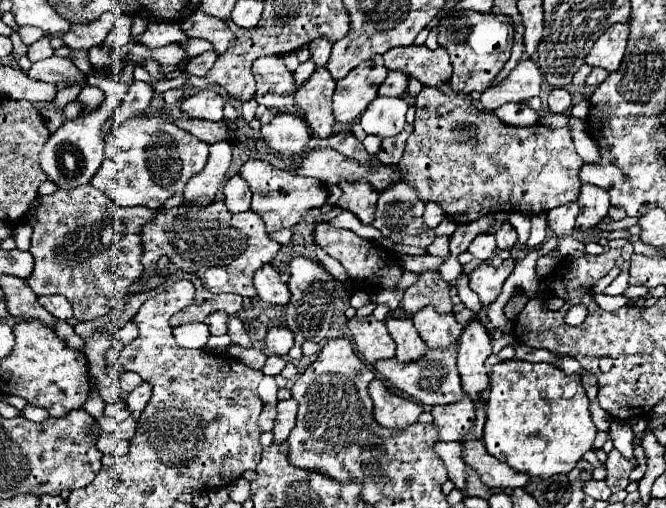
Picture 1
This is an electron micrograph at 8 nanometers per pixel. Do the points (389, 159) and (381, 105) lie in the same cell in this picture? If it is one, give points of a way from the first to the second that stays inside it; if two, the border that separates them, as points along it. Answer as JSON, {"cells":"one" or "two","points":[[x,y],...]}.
{"cells":"two","points":[[382,139],[389,138],[390,136],[396,136],[396,134],[399,134],[403,130],[403,127],[407,123]]}

